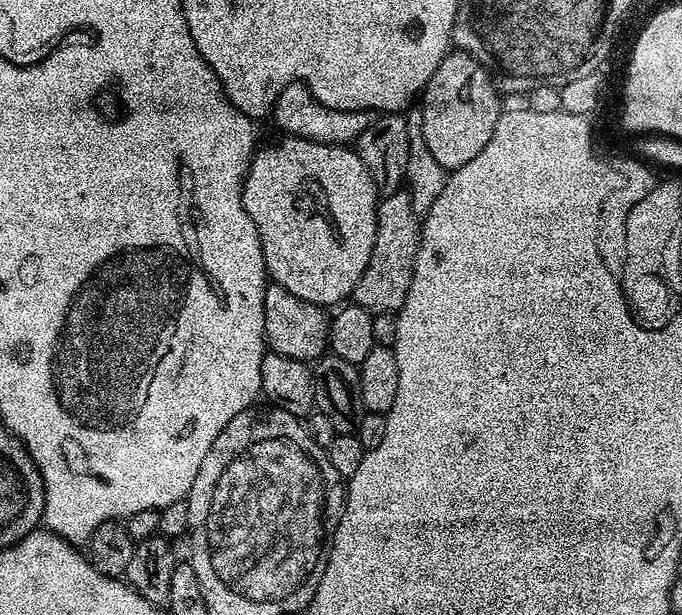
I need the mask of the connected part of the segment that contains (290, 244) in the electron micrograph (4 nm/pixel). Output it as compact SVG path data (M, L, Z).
M289 134L283 138L285 140L277 144L261 147L252 157L248 175L244 177L246 214L250 214L260 235L269 277L306 302L336 306L351 297L374 250L378 203L376 183L370 178L370 170L366 170L360 155L351 147L323 144Z

